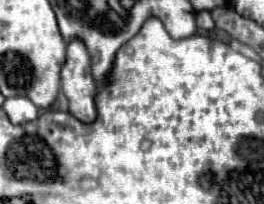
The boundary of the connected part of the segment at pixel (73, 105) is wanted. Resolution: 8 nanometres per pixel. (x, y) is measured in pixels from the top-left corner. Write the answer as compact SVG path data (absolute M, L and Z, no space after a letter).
M80 39L68 41L66 63L62 67L60 77L62 77L62 93L70 101L70 113L84 123L94 121L96 81L90 71L90 55Z

